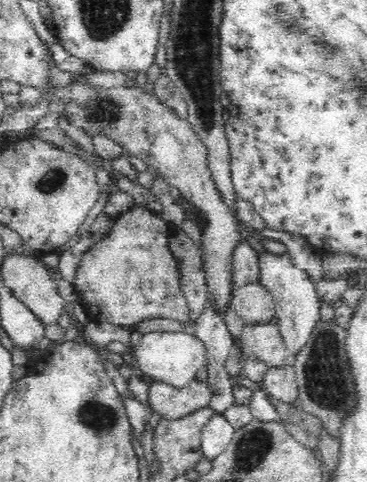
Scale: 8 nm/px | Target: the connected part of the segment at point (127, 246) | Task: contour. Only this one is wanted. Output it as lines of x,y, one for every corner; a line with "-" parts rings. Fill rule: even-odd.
137,205
114,219
107,233
82,255
73,282
74,290
90,319
131,328
151,318
168,318
186,321
191,327
188,303
180,284
178,261
168,244
168,238
174,234
174,230
175,226
166,223
160,215

